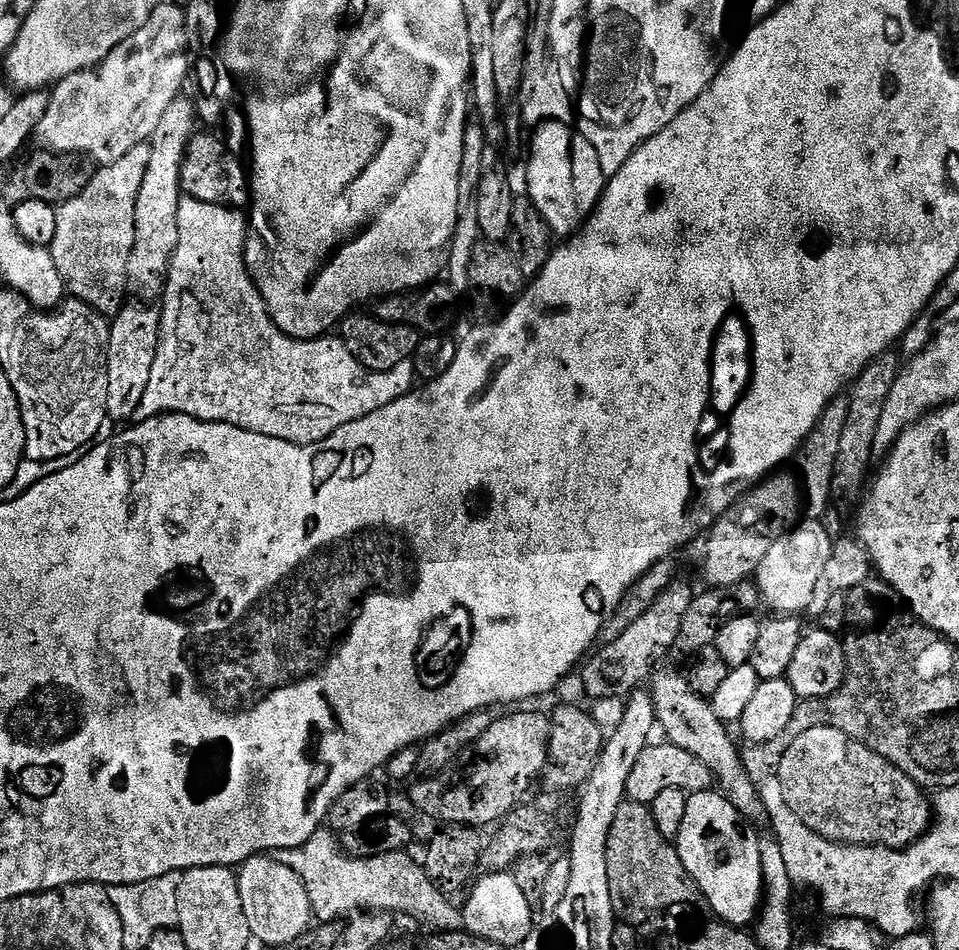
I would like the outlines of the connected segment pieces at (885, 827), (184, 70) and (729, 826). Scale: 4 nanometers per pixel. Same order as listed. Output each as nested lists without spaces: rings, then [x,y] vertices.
[[[816,725],[793,737],[787,750],[780,756],[776,778],[792,812],[811,832],[834,842],[903,849],[915,844],[932,826],[934,808],[917,781],[864,743],[843,734],[837,727]]]
[[[166,2],[103,64],[72,74],[51,89],[49,108],[35,130],[35,139],[52,154],[75,154],[97,160],[100,166],[113,164],[134,146],[151,140],[170,102],[185,91],[187,76],[189,79],[190,41],[184,8]]]
[[[719,791],[693,792],[687,801],[681,830],[674,839],[682,866],[723,923],[747,929],[755,921],[764,891],[758,832],[747,828],[739,810]]]

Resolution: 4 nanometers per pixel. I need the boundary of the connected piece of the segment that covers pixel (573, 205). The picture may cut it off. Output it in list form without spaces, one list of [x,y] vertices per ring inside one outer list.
[[[546,120],[535,129],[532,136],[532,145],[530,143],[526,148],[526,157],[528,156],[528,189],[526,195],[529,200],[538,206],[542,218],[550,226],[553,237],[567,238],[580,231],[588,217],[596,208],[596,203],[600,201],[600,195],[604,192],[606,177],[602,162],[598,162],[598,150],[582,138],[568,124],[563,124],[557,120]]]

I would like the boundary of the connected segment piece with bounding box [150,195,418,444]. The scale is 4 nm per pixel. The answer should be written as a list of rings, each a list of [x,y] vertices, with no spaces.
[[[187,195],[181,199],[178,206],[178,246],[172,255],[172,263],[168,265],[168,282],[164,285],[162,293],[164,304],[162,303],[160,308],[160,337],[154,354],[154,366],[150,370],[152,379],[150,385],[151,411],[156,414],[180,412],[184,416],[192,416],[196,420],[209,420],[215,424],[238,426],[242,430],[250,430],[254,434],[266,434],[270,438],[278,438],[291,444],[316,444],[319,440],[324,440],[330,434],[334,434],[334,430],[338,430],[343,424],[349,424],[366,414],[372,414],[374,410],[413,391],[418,377],[411,360],[398,362],[398,366],[394,366],[390,370],[371,372],[369,368],[358,363],[354,354],[350,354],[350,350],[346,350],[344,341],[335,335],[325,334],[317,336],[314,340],[296,340],[283,332],[268,313],[266,302],[260,297],[260,291],[256,289],[256,283],[253,282],[252,275],[248,272],[244,261],[249,227],[249,221],[243,211],[229,208],[223,204],[198,201]]]

